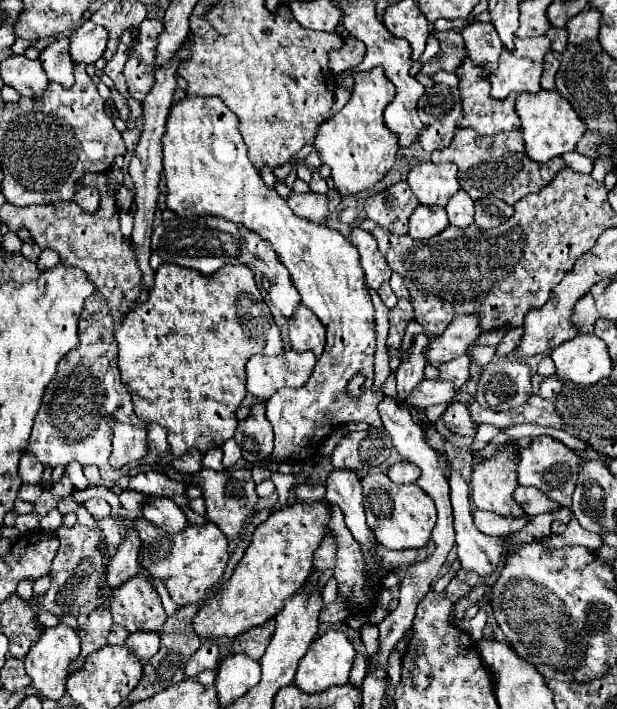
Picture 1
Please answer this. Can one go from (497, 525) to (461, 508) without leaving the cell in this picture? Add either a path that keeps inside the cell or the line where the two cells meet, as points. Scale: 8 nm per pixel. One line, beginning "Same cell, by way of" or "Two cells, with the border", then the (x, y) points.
Two cells, with the border (473, 509), (474, 524), (478, 526), (479, 531), (481, 531), (481, 533), (484, 533), (488, 536), (509, 537)

